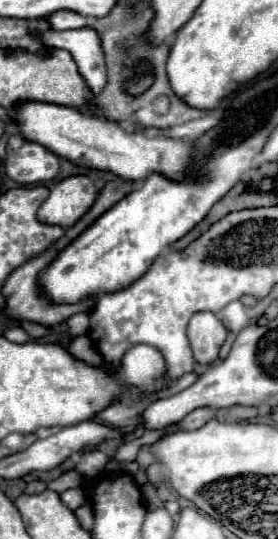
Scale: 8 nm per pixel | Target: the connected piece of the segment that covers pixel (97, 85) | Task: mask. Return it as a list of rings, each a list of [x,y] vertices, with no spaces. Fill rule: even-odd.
[[[91,28],[63,30],[63,32],[41,30],[37,32],[37,38],[45,46],[67,50],[73,56],[73,60],[77,62],[79,74],[83,76],[87,88],[93,94],[99,94],[103,90],[103,86],[107,84],[107,70],[105,70],[101,42],[95,30]]]

